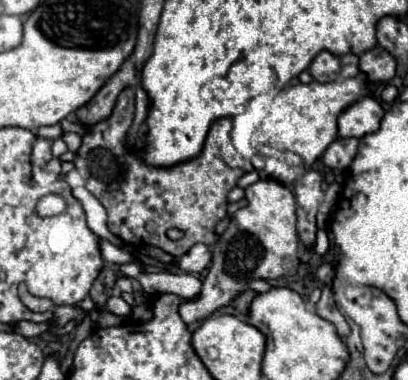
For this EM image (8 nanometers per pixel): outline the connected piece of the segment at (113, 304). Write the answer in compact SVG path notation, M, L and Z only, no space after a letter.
M110 297L106 303L106 309L118 317L126 317L130 315L130 305L126 301L122 301L120 297Z

